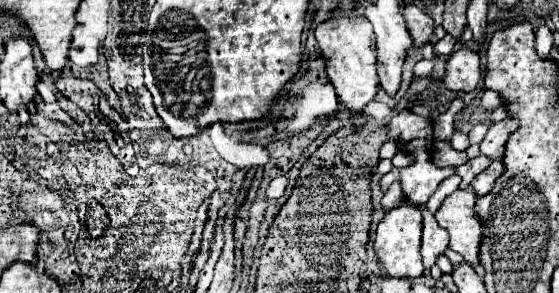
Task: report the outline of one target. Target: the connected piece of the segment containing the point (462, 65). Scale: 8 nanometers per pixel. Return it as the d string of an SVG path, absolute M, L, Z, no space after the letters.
M463 47L447 57L441 83L451 91L473 91L481 77L481 63L475 51Z

